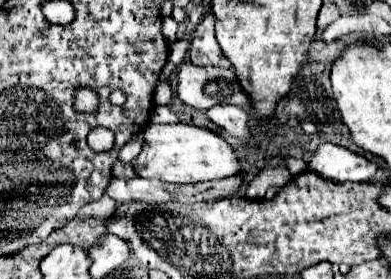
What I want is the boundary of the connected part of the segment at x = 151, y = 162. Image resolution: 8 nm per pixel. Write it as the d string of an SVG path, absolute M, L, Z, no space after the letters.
M148 125L144 129L146 145L142 153L132 161L136 173L146 179L158 179L166 183L198 183L198 181L210 181L210 179L222 179L232 177L240 171L242 163L236 155L236 151L222 139L218 133L194 127L194 125Z

